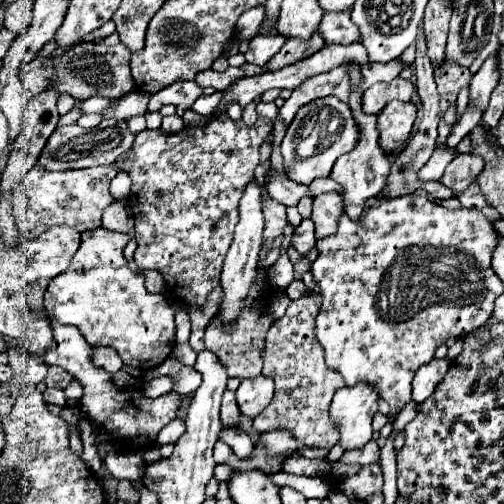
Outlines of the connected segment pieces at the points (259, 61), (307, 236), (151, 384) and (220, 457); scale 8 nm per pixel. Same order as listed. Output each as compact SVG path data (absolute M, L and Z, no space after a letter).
M258 34L258 36L254 36L250 40L248 52L244 54L246 62L256 64L256 66L264 66L284 46L284 42L286 42L286 38L280 34L270 34L270 36Z
M302 220L300 226L294 230L292 236L292 246L304 256L316 246L316 236L314 236L314 222L312 220Z
M156 376L144 384L144 394L148 394L150 398L158 398L160 394L170 392L172 386L174 386L172 376Z
M218 440L216 442L216 446L214 446L214 460L220 464L220 462L224 462L226 458L230 458L234 452L232 452L232 448L228 446L228 444L224 444L222 440Z

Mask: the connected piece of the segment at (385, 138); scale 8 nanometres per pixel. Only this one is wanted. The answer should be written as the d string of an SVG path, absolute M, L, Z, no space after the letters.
M390 102L388 106L384 106L378 112L380 148L386 152L400 148L410 136L414 120L416 120L416 106L412 102Z

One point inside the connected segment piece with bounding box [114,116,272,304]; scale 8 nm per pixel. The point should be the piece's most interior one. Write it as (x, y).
(186, 187)

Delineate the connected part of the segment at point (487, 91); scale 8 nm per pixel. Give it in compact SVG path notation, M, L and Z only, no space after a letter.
M494 52L494 54L490 54L486 58L482 68L474 74L474 78L470 82L470 100L468 100L468 106L480 108L484 112L484 108L488 108L490 94L492 94L492 90L498 84L498 78L500 78L500 72L496 68L496 52Z

